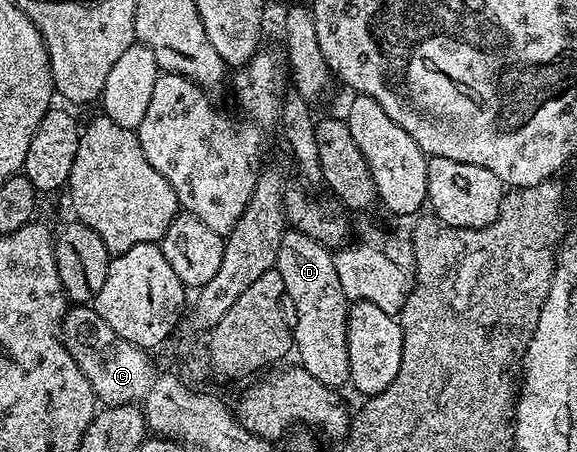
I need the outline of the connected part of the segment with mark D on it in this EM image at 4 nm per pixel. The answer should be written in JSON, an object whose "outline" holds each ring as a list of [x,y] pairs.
{"outline":[[[294,228],[288,229],[277,252],[274,269],[281,272],[281,280],[285,280],[285,298],[295,309],[293,314],[293,350],[299,358],[298,365],[309,372],[321,384],[332,388],[347,386],[351,369],[349,368],[349,352],[347,351],[347,312],[349,301],[345,292],[342,291],[341,283],[337,278],[337,270],[334,268],[335,255],[328,247],[322,246],[317,240],[313,240],[307,234]]]}

